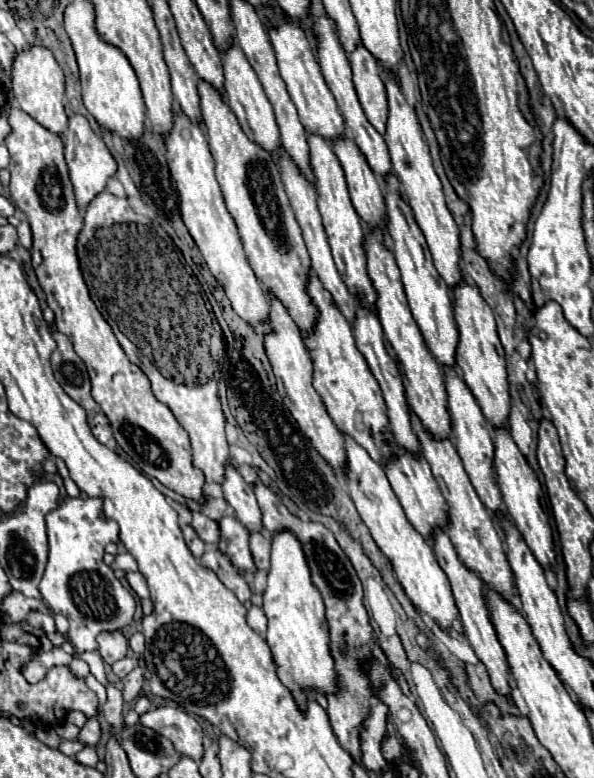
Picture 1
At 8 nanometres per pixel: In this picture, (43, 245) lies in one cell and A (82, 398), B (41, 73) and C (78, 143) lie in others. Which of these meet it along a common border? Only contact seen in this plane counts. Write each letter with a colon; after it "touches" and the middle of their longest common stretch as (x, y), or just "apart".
A: touches (85, 367)
B: touches (37, 121)
C: touches (69, 176)

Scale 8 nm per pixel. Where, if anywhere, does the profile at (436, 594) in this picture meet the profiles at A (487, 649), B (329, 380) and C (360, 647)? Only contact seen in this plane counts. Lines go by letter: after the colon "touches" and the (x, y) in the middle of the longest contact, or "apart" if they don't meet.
A: touches (447, 579)
B: touches (365, 450)
C: apart

